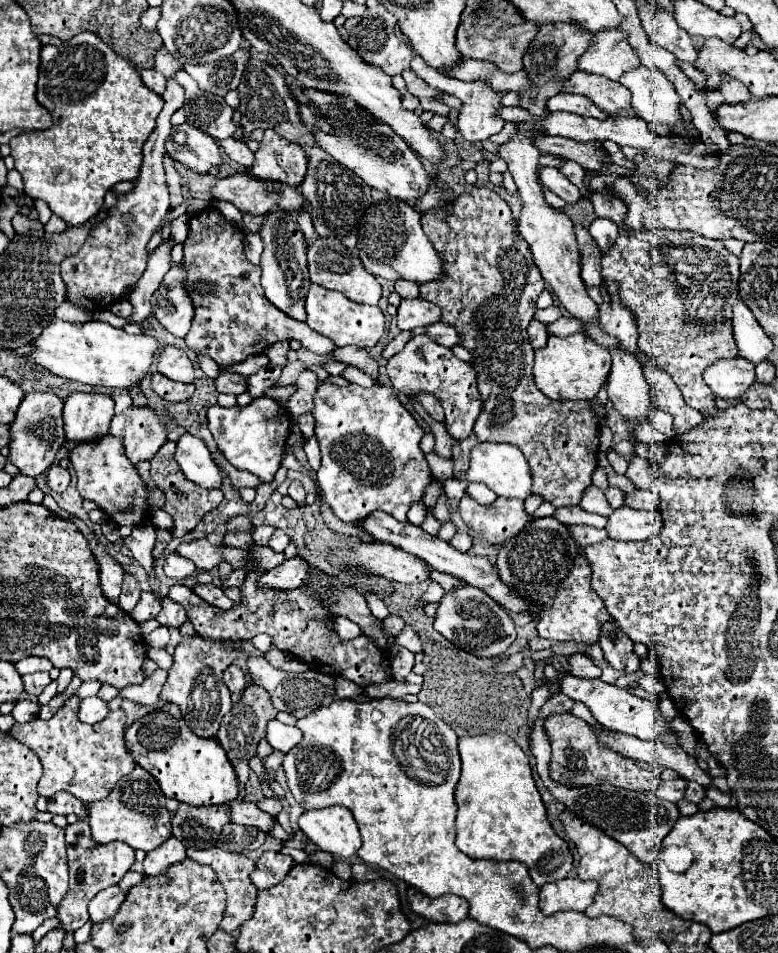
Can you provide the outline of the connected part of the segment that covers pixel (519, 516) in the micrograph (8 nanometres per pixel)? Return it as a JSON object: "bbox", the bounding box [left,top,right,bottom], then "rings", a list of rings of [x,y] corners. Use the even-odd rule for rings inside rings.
{"bbox":[460,496,530,544],"rings":[[[464,496],[460,500],[460,510],[472,532],[484,538],[488,544],[502,544],[530,522],[530,516],[524,512],[524,500],[514,498],[498,498],[486,508],[474,502],[470,496]]]}

